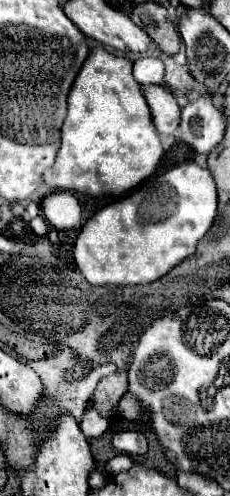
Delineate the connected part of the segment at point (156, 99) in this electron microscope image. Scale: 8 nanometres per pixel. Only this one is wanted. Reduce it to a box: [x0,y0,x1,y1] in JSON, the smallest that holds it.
[142,86,180,136]

